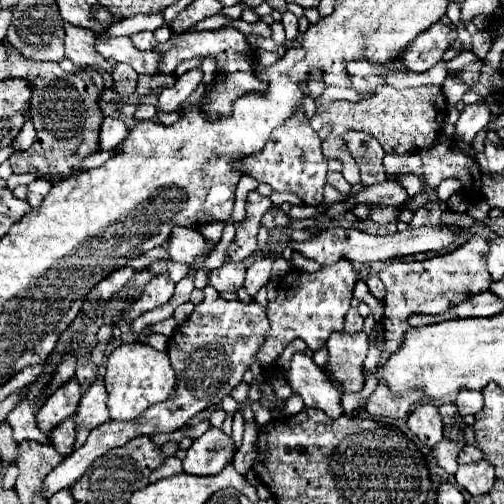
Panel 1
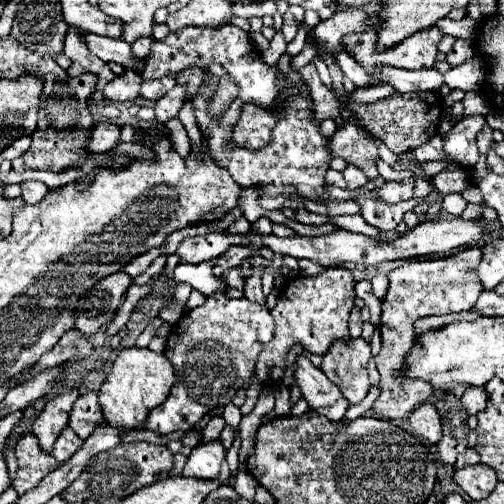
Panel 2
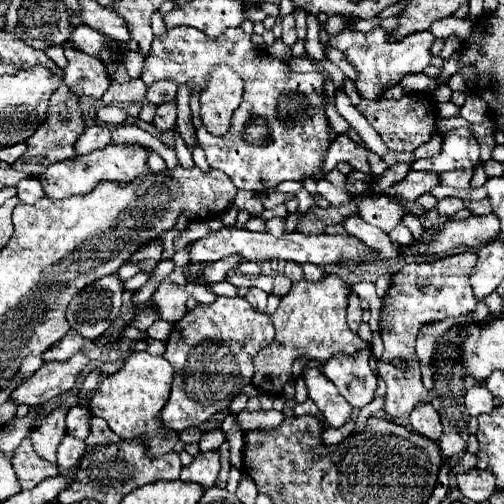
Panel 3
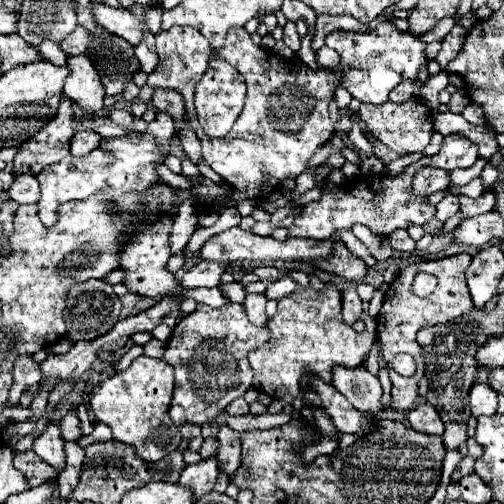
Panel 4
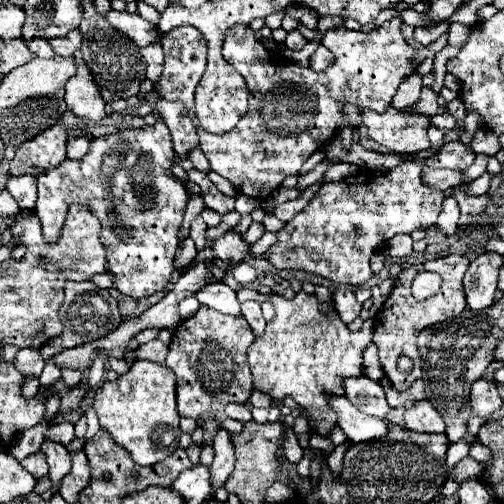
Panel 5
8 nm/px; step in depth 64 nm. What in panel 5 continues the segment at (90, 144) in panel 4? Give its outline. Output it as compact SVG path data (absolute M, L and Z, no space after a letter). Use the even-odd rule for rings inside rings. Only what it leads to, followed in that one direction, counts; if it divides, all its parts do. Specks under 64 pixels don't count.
M80 134L80 136L70 136L68 138L68 144L66 144L66 158L70 160L80 160L86 152L88 152L88 146L90 146L90 140Z

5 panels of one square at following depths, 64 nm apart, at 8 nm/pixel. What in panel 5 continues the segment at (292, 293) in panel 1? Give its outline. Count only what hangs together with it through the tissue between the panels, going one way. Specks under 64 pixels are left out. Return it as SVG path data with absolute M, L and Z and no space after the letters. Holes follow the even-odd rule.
M298 292L294 300L286 300L282 296L272 296L270 304L276 310L276 316L272 322L268 322L266 332L248 348L248 364L254 380L254 388L270 396L272 400L284 400L286 396L294 398L298 406L306 410L306 418L310 424L310 432L316 432L320 436L328 436L332 428L336 426L336 414L328 404L330 396L342 396L342 380L352 376L362 376L362 352L368 344L372 343L374 332L374 319L368 319L357 332L350 332L342 320L336 318L332 310L332 318L326 318L318 310L316 296L310 296L306 292Z

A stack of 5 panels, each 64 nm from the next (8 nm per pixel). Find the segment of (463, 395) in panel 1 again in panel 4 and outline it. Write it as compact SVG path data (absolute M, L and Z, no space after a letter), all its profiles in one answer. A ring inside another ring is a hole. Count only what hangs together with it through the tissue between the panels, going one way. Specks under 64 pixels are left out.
M476 382L470 388L470 408L472 408L472 416L492 416L496 414L498 408L498 398L496 392L490 384L486 382Z

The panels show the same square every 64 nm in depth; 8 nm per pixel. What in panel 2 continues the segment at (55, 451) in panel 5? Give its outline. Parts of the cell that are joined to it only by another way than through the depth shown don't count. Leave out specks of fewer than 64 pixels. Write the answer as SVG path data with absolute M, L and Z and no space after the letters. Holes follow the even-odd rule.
M78 390L66 392L46 404L46 408L40 412L32 426L32 434L36 434L38 444L44 452L52 452L52 444L56 442L56 436L60 436L64 424L68 424L68 414L78 398Z

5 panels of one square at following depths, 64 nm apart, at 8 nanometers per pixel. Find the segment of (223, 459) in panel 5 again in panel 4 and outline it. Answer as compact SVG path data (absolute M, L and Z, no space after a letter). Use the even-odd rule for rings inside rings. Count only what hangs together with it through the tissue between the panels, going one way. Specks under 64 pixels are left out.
M222 426L218 430L218 452L216 452L216 462L220 464L220 472L224 474L234 474L238 468L240 460L240 440L238 432L234 432L228 426Z

